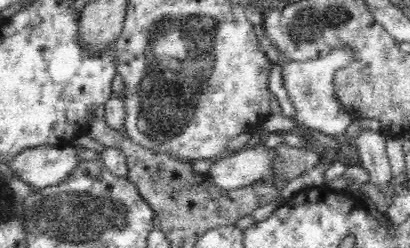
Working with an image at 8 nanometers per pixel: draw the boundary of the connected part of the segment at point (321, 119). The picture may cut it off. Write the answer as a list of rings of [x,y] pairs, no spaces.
[[[338,48],[328,56],[312,60],[292,60],[282,57],[280,61],[282,84],[288,100],[294,108],[296,120],[303,126],[322,132],[326,135],[337,137],[344,134],[351,120],[351,115],[334,91],[334,76],[339,68],[351,63],[353,53],[349,48]]]

